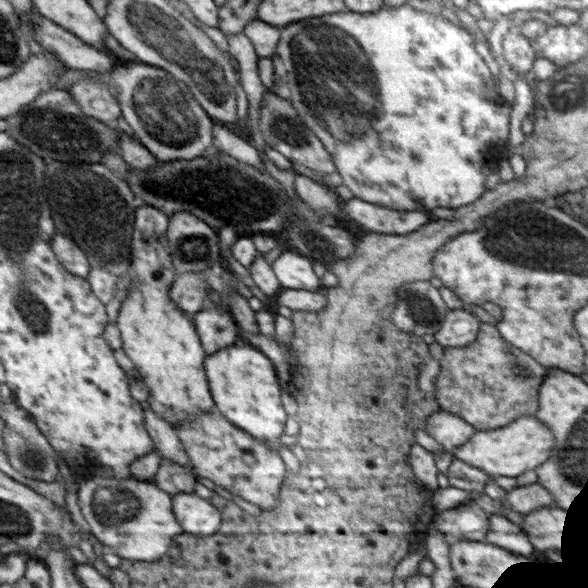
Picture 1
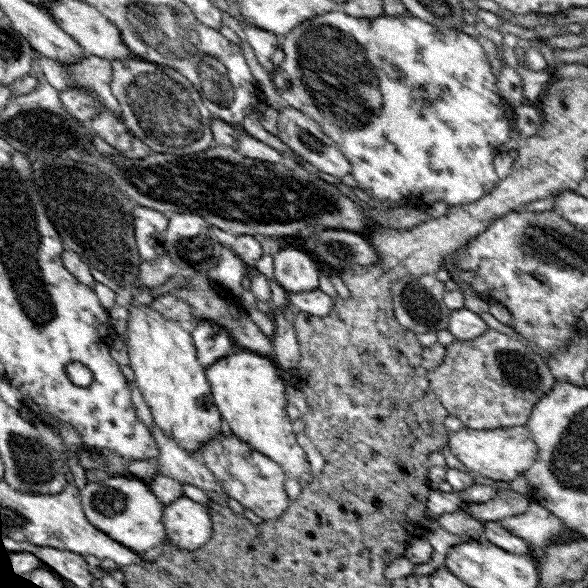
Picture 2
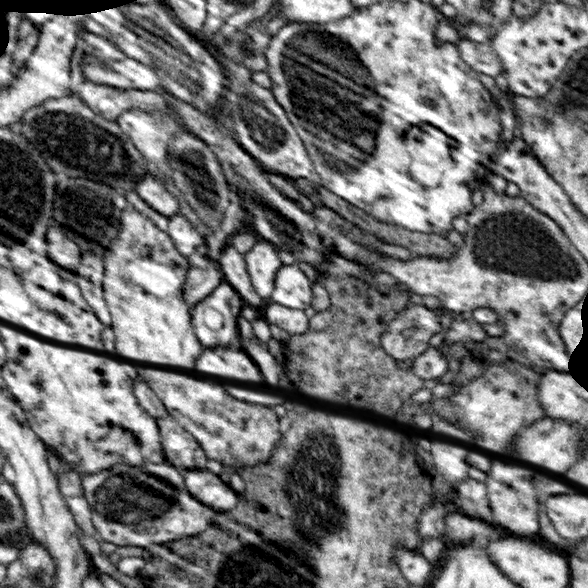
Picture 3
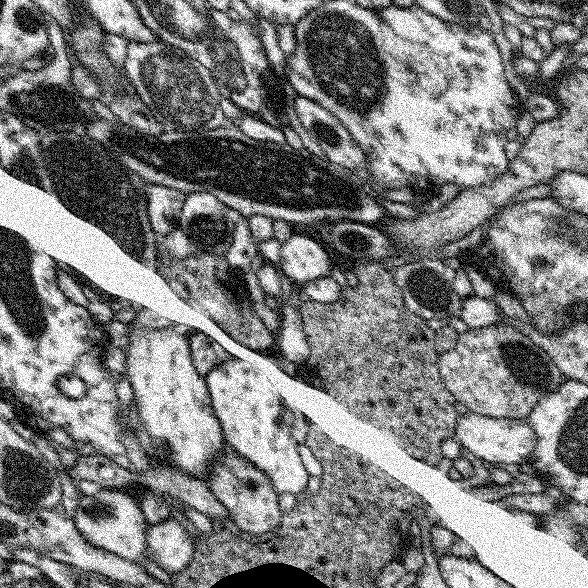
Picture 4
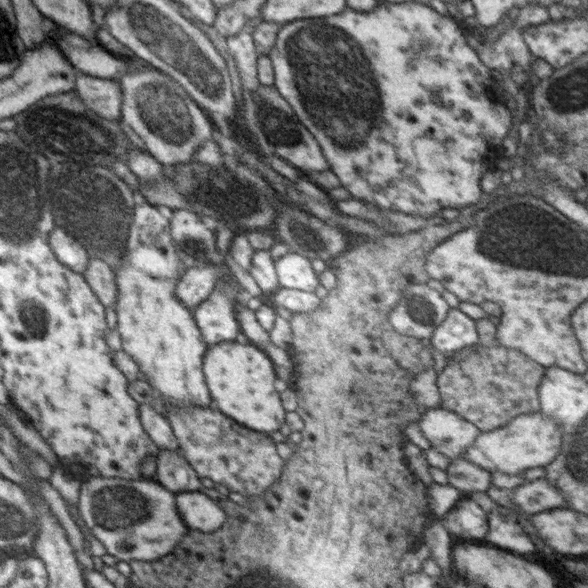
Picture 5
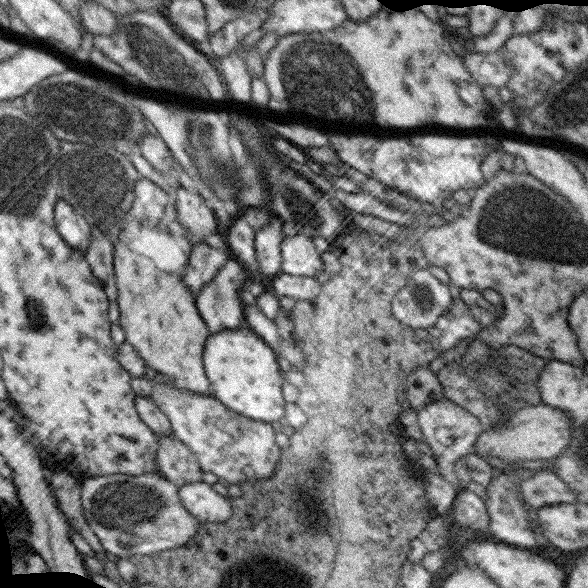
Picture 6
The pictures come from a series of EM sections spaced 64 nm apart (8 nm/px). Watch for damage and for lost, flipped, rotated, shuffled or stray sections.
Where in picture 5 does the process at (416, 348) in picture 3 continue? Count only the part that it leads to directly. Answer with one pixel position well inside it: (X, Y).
(420, 308)

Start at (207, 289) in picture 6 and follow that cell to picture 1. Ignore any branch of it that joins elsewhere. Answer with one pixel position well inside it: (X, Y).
(215, 325)

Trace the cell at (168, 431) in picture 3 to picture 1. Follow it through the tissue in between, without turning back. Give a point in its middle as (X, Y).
(172, 479)

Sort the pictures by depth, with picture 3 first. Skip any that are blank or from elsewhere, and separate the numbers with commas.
3, 6, 5, 1, 2, 4

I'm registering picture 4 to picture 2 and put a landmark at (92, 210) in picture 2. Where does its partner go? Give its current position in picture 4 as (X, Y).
(106, 189)

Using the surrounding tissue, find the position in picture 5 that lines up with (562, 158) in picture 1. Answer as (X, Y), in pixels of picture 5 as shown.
(562, 158)

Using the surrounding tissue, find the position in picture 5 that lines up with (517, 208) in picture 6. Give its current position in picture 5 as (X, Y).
(513, 224)

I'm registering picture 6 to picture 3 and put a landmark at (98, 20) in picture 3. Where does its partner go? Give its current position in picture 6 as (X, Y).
(96, 33)

